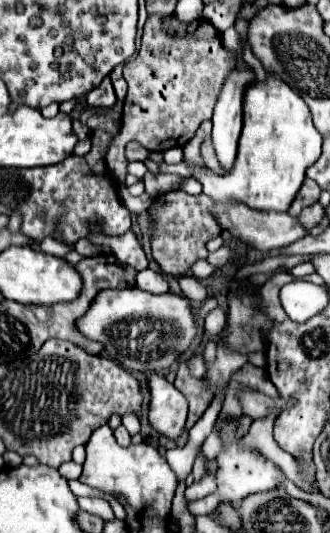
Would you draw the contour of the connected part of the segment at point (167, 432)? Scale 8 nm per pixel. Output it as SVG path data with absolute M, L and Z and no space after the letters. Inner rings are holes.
M149 372L147 376L149 376L149 390L151 390L149 424L157 430L157 434L169 440L177 440L185 432L187 400L163 376L155 372Z

